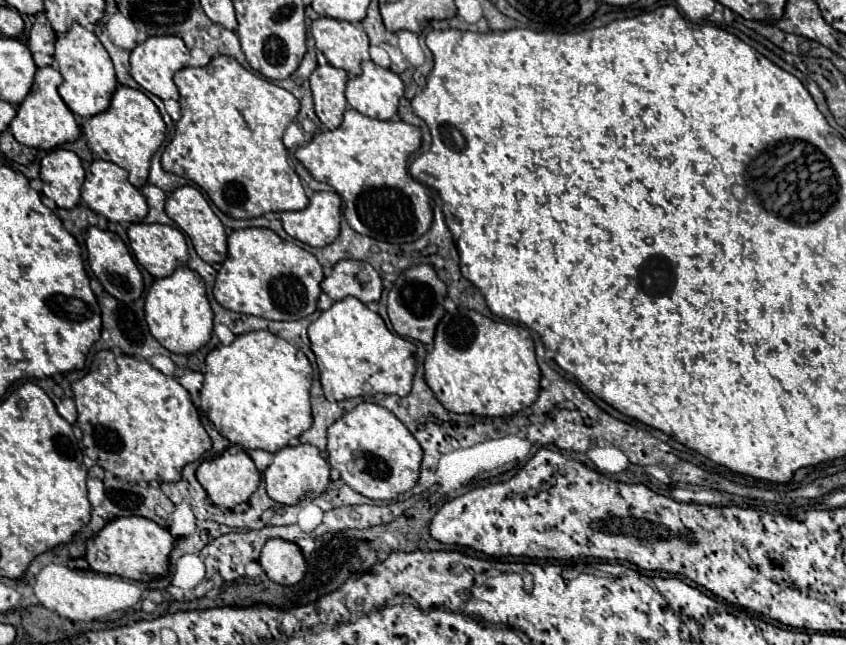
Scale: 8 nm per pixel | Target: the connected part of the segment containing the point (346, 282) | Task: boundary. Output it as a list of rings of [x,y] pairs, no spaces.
[[[340,260],[332,274],[322,282],[322,290],[332,298],[332,300],[344,300],[346,296],[354,296],[360,302],[368,304],[368,302],[376,302],[382,294],[382,278],[380,274],[368,264],[368,262],[360,262],[360,260]]]

